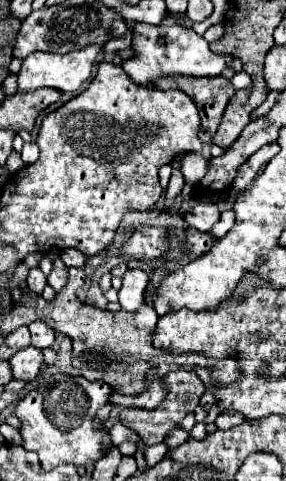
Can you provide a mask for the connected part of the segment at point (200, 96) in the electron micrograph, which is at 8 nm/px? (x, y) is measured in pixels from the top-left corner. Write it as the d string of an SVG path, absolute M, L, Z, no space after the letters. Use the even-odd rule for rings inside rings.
M213 76L213 78L159 78L155 82L157 88L161 90L171 90L177 88L181 92L185 92L189 98L195 98L195 104L199 108L199 116L201 116L201 130L199 130L199 138L201 142L211 142L227 100L231 100L235 88L231 86L231 82L223 76Z

